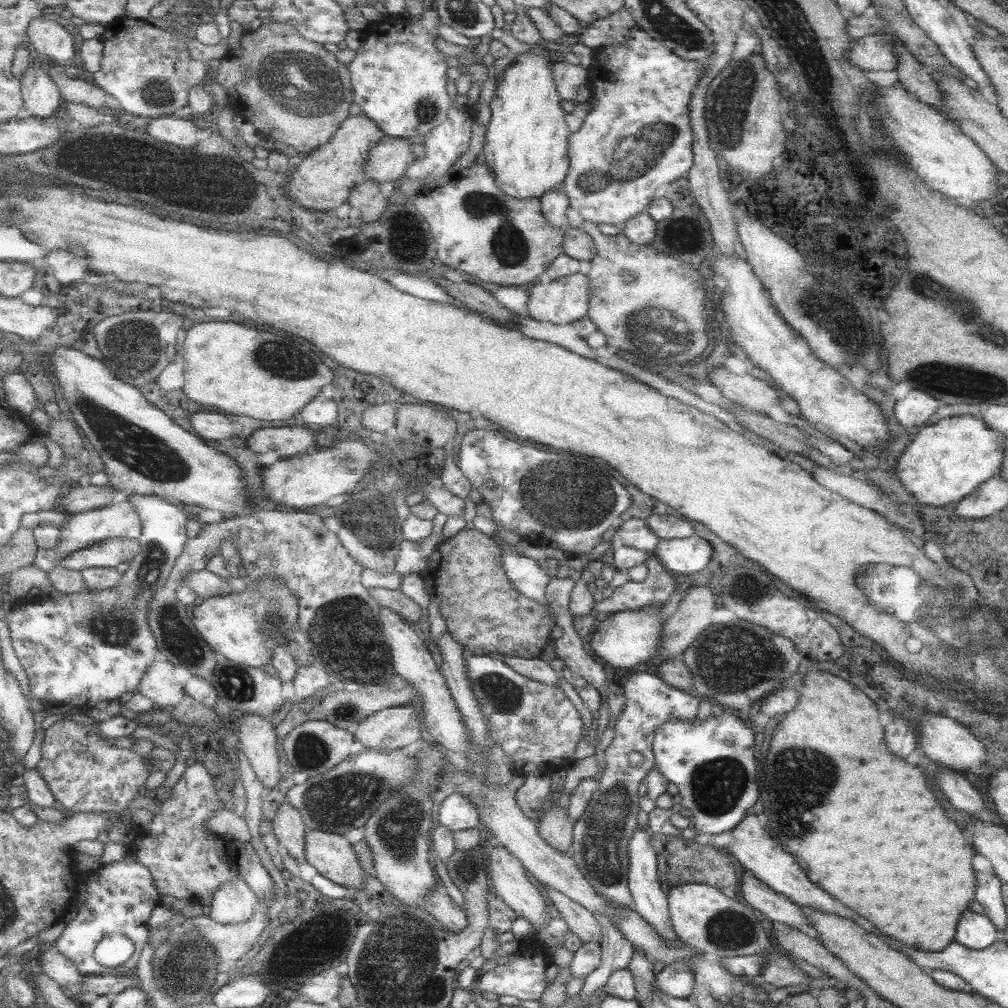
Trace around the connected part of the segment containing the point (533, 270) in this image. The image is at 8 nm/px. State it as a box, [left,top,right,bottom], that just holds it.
[415,164,565,288]

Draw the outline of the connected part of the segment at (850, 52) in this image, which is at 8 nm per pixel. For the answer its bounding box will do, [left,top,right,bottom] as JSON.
[845,34,897,72]

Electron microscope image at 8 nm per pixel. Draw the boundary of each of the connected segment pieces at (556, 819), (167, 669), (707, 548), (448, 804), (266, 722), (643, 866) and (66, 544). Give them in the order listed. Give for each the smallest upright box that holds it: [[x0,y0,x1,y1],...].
[[539,804,575,852],[139,662,187,712],[653,536,713,578],[439,794,481,832],[237,714,285,790],[629,830,683,944],[35,492,143,572]]

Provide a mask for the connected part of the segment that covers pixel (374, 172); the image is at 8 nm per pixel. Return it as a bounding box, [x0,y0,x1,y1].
[365,138,417,184]

